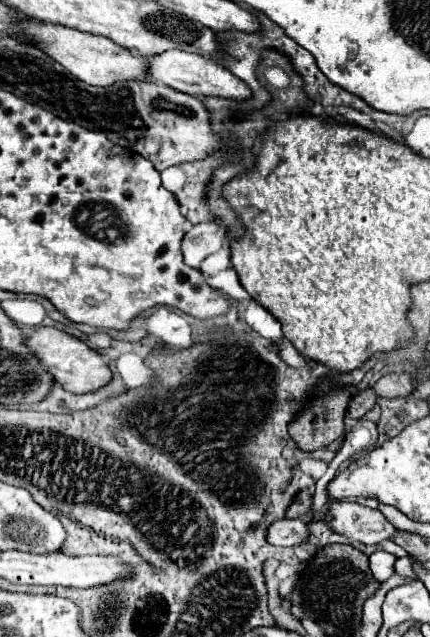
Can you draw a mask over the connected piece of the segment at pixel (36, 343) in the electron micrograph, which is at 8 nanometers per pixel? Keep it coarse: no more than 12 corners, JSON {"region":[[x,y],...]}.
{"region":[[56,327],[34,329],[26,347],[72,393],[112,377],[106,359]]}

